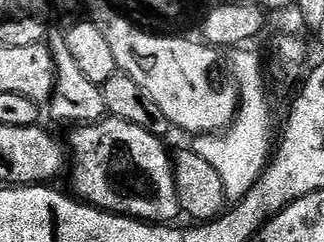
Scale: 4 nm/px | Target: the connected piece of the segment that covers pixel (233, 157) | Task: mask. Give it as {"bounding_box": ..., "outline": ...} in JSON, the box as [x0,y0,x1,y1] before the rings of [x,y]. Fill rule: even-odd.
{"bounding_box":[192,50,276,201],"outline":[[[231,50],[230,63],[228,59],[228,70],[238,87],[237,115],[225,131],[212,135],[199,135],[192,143],[192,150],[200,157],[204,157],[204,161],[208,161],[212,169],[216,169],[220,181],[224,181],[224,193],[230,201],[243,199],[256,186],[258,178],[268,166],[272,148],[276,143],[274,115],[270,112],[270,99],[266,96],[268,79],[264,74],[264,59],[261,59],[256,52],[246,50]]]}

